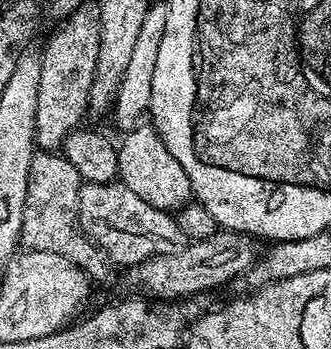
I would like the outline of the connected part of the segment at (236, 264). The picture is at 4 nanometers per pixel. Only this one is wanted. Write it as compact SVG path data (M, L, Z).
M219 229L209 239L193 241L176 248L174 253L155 253L152 257L145 258L144 261L138 261L135 265L126 270L127 277L139 289L145 289L157 299L183 299L179 297L189 297L193 293L203 293L217 285L223 285L233 277L239 277L248 272L254 266L257 260L255 253L256 242L245 233L235 233L231 229Z

